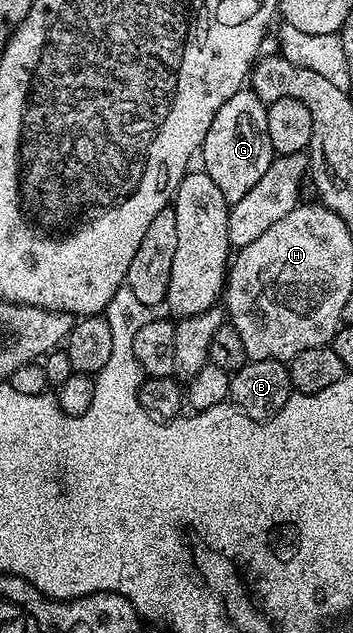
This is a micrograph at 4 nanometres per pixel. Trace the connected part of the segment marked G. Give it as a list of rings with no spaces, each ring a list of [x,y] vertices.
[[[252,89],[235,92],[215,113],[211,129],[207,129],[207,137],[201,142],[199,159],[205,162],[205,174],[219,185],[219,193],[232,205],[267,173],[274,158],[271,136],[267,134],[267,104]]]

